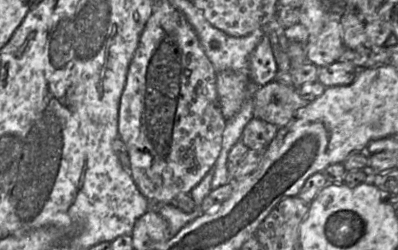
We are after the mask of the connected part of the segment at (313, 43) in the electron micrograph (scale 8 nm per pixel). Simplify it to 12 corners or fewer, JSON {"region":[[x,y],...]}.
{"region":[[330,20],[305,45],[307,61],[337,62],[345,47],[338,21]]}

